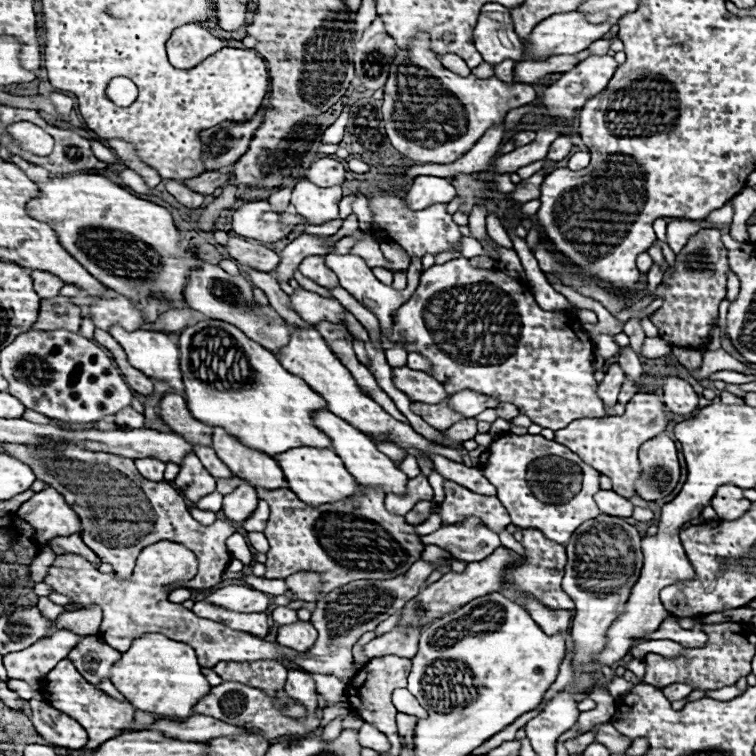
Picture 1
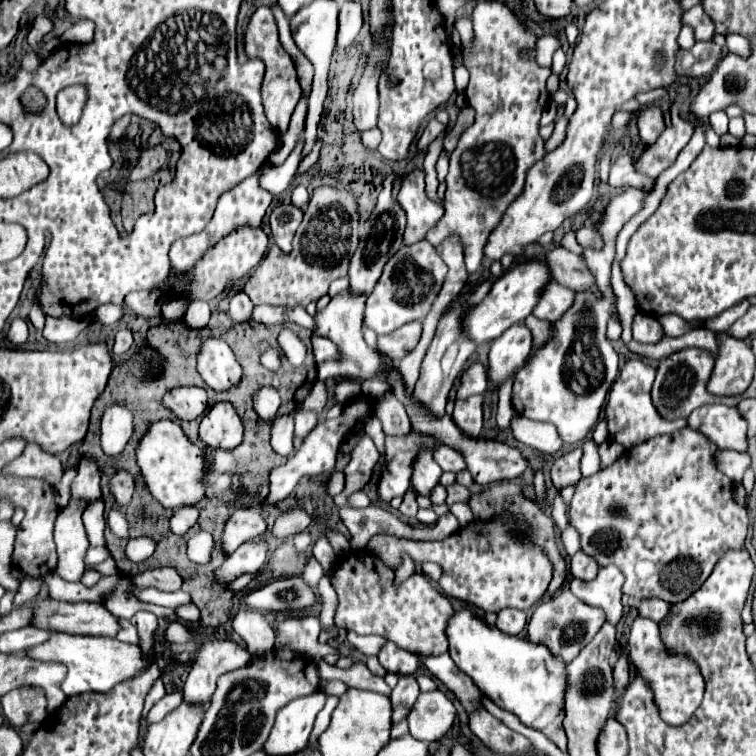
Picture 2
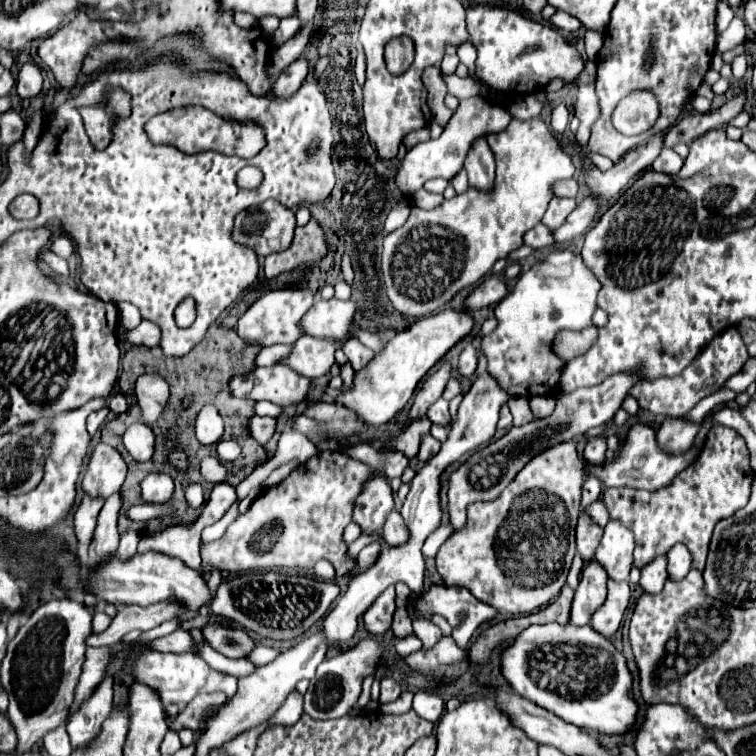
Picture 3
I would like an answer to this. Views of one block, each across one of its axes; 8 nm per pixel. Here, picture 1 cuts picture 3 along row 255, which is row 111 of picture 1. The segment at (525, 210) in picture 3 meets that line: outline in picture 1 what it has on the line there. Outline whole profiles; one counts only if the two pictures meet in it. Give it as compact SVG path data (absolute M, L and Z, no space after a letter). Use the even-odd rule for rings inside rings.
M418 34L410 50L400 52L396 62L390 66L390 76L384 86L384 122L386 122L386 132L392 142L392 146L402 152L408 160L414 164L452 164L460 156L464 156L492 126L498 126L504 122L506 114L514 108L532 104L538 96L536 90L528 84L506 84L498 80L496 76L492 78L476 78L476 76L464 76L460 78L458 74L446 70L438 56L430 50L430 38L428 34Z

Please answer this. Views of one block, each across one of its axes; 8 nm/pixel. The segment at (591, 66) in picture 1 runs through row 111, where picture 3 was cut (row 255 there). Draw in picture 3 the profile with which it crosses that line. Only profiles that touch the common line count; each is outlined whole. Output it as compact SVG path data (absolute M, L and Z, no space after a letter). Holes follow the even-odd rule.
M570 250L550 252L546 260L534 264L518 278L514 290L494 310L498 326L482 336L480 342L480 350L488 358L488 372L510 396L536 398L558 390L560 374L568 362L552 350L552 342L562 330L586 330L594 326L592 314L598 308L598 292L600 280Z

